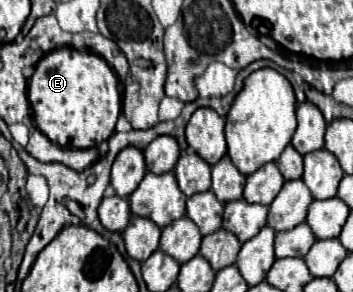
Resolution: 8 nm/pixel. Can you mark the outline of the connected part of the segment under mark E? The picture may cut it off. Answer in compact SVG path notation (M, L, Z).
M61 47L45 55L29 79L29 103L35 127L67 149L89 149L109 139L121 115L119 79L103 57Z

